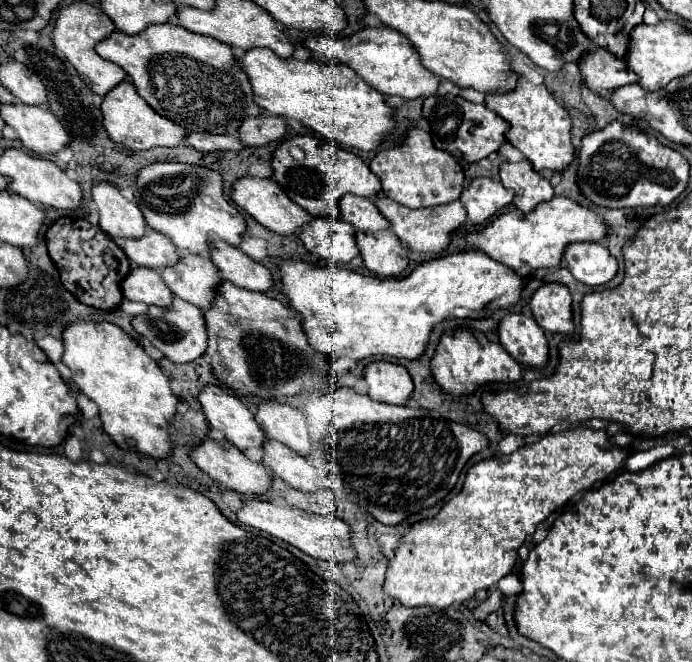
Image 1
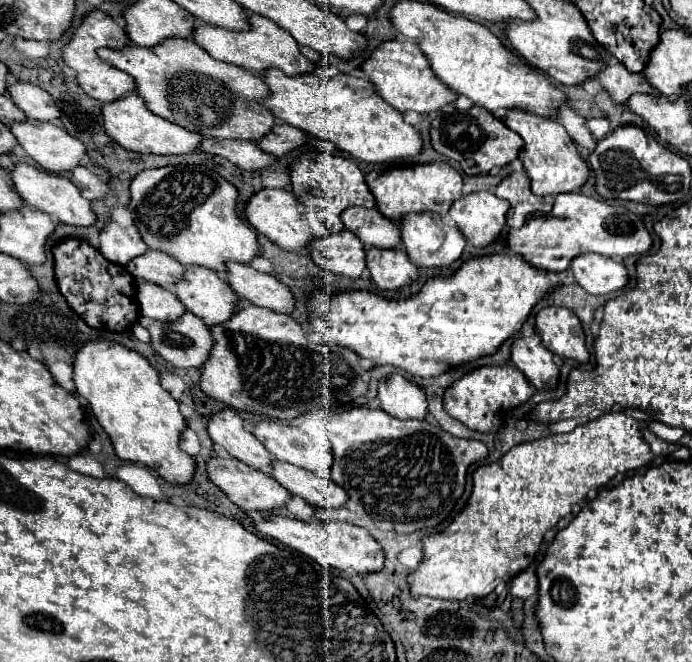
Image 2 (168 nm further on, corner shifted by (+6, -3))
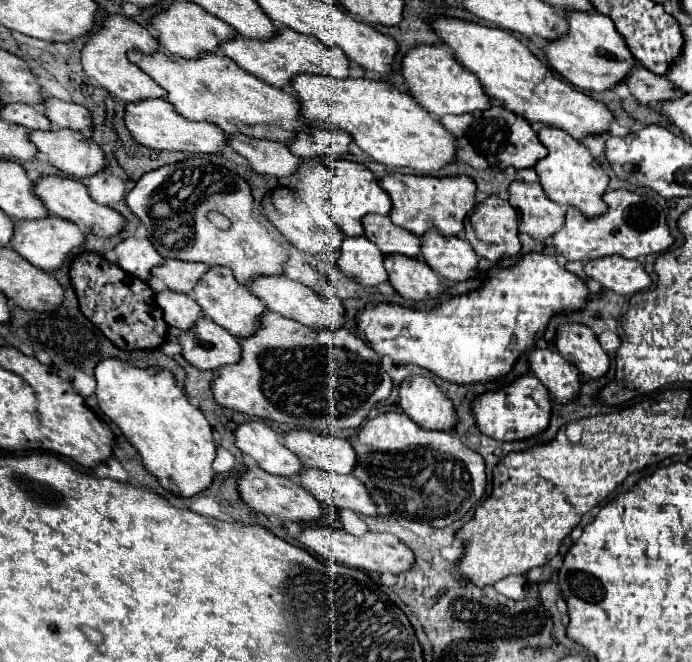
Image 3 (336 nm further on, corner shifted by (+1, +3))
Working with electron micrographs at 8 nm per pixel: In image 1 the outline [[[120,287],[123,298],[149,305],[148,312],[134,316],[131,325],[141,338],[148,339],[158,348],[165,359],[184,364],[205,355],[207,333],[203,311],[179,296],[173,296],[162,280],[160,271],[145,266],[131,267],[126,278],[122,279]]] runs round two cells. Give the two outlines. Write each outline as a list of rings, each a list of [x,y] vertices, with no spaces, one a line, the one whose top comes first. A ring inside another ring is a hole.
[[[145,266],[131,267],[120,287],[123,298],[146,305],[165,307],[173,300],[172,291],[162,280],[160,271]]]
[[[173,296],[170,305],[165,307],[149,305],[148,312],[134,316],[131,325],[141,338],[148,339],[172,363],[190,363],[205,355],[207,333],[204,313],[179,296]]]

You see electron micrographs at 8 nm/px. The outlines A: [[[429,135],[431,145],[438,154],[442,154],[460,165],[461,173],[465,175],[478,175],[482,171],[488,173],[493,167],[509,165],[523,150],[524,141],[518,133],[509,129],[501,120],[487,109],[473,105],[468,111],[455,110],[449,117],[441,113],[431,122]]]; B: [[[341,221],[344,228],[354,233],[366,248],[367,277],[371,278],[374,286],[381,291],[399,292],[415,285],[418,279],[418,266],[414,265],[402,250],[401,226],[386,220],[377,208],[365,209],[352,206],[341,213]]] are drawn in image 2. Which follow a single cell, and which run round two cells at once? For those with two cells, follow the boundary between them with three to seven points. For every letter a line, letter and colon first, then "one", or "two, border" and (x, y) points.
A: one
B: two, border (366, 248), (384, 248), (401, 249)

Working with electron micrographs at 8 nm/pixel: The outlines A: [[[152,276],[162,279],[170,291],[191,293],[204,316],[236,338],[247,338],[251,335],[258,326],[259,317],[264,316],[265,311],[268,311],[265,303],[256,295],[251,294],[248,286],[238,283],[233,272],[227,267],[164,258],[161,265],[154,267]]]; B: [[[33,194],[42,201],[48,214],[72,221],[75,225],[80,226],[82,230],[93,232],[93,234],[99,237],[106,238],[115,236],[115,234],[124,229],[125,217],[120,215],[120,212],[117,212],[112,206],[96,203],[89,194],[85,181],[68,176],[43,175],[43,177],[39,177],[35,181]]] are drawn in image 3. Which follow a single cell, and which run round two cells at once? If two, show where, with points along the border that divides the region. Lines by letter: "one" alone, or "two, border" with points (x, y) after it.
A: two, border (210, 266), (194, 285), (191, 292)
B: one

